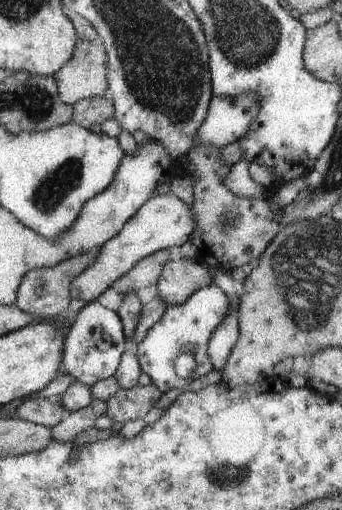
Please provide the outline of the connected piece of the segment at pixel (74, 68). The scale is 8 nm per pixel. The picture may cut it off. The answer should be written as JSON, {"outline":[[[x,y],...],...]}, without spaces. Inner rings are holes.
{"outline":[[[79,39],[71,59],[53,74],[60,100],[73,106],[79,100],[108,95],[104,44]]]}

